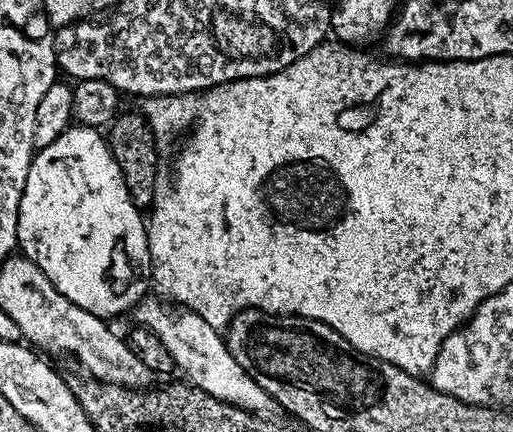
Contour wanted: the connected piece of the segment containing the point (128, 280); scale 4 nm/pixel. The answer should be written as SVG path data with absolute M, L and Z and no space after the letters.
M72 125L53 145L38 148L31 158L17 217L17 247L73 305L93 313L98 319L111 321L114 315L131 306L132 310L149 291L145 276L152 261L147 251L145 219L139 215L142 215L140 208L129 197L129 189L125 189L121 169L117 169L117 161L113 161L106 138L94 127Z

